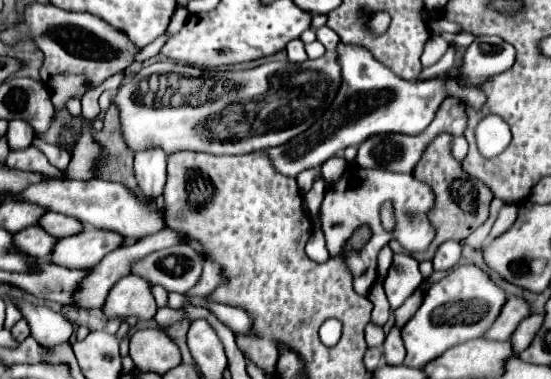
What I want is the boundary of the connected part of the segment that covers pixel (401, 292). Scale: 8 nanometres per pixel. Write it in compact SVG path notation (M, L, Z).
M409 254L393 256L393 264L383 282L391 310L399 308L413 294L413 290L421 286L421 282L423 276L419 272L419 262L413 256Z

